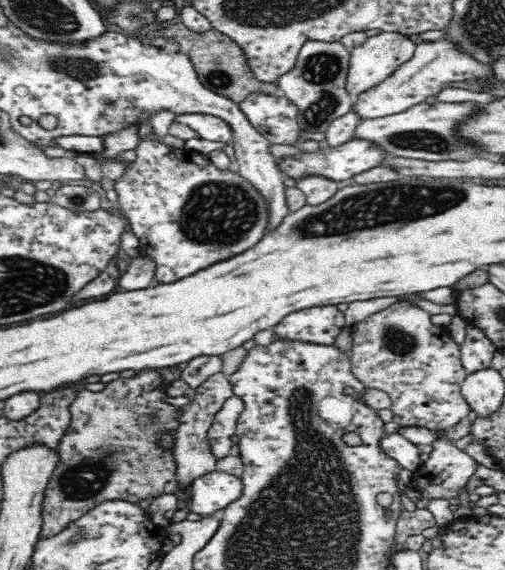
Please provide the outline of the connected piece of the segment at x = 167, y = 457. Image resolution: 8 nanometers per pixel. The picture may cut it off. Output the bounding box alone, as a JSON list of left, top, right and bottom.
[38,370,181,541]

